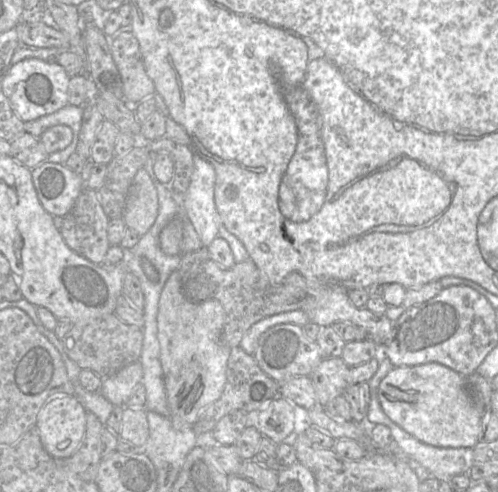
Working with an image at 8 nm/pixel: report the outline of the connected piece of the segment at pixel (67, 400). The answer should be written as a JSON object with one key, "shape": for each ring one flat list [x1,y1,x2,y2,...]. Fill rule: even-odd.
{"shape":[[75,395,49,399,37,416,36,427,45,451,57,459,71,457,86,431,87,410]]}

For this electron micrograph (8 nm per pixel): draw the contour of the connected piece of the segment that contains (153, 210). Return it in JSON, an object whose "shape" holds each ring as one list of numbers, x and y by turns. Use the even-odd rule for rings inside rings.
{"shape":[[143,167,133,179,122,218,126,226,141,237,153,226,158,213,158,192]]}

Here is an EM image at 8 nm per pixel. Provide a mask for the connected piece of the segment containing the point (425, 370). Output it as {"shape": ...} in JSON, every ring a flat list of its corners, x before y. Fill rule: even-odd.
{"shape":[[439,363,394,367,381,381,378,399,383,412,418,441,439,448,472,448,480,441,482,412,470,397,466,377]]}

